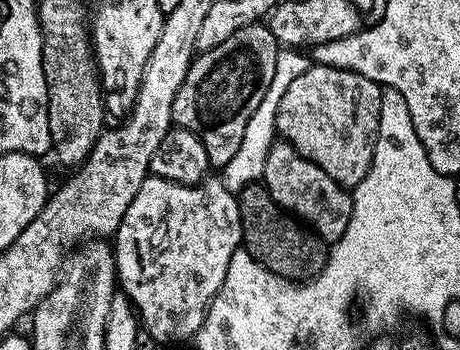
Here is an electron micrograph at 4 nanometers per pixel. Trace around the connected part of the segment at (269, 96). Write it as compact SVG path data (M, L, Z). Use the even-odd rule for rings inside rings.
M280 48L277 49L276 55L278 64L274 64L274 80L270 80L270 88L266 88L266 96L262 96L262 104L258 104L254 116L250 116L250 120L246 123L246 133L242 135L242 144L239 146L237 154L234 155L234 160L230 160L230 164L226 164L222 168L222 181L227 190L239 192L250 183L260 182L263 179L266 156L270 154L272 143L278 138L276 132L278 104L282 100L286 88L290 88L290 83L298 80L298 76L302 76L302 72L306 72L309 68L309 55L299 49Z

